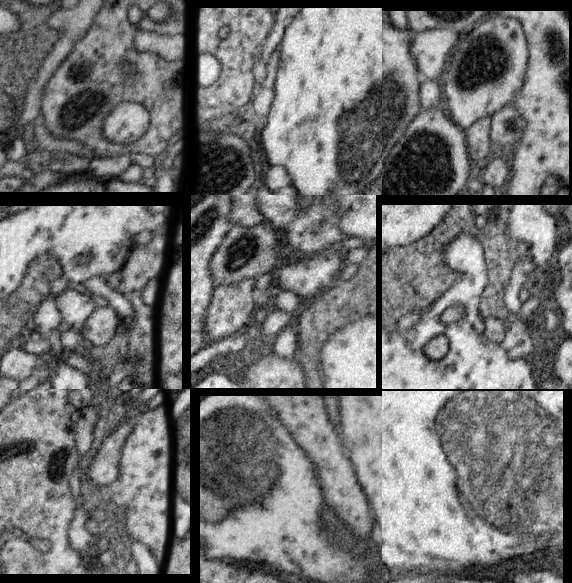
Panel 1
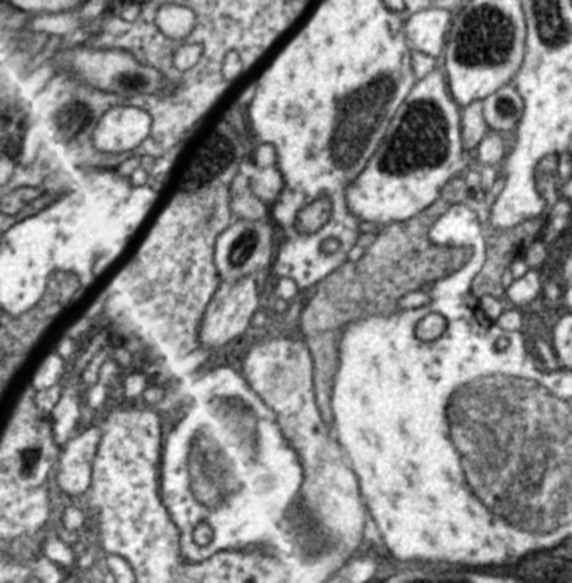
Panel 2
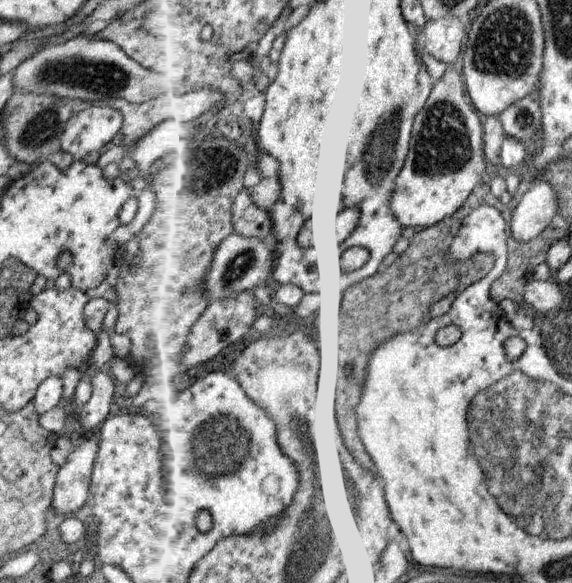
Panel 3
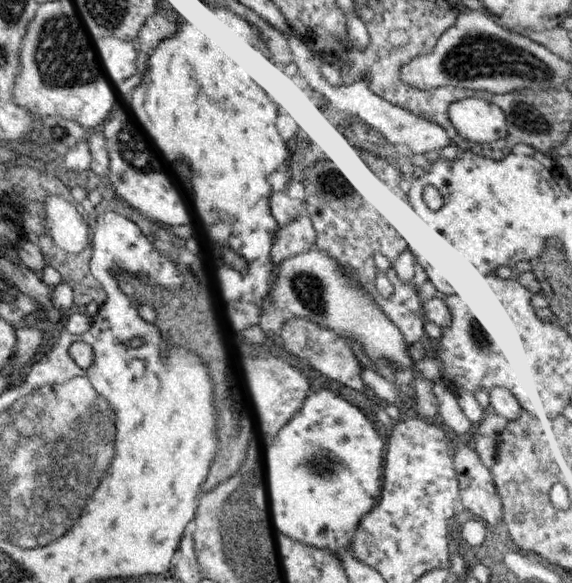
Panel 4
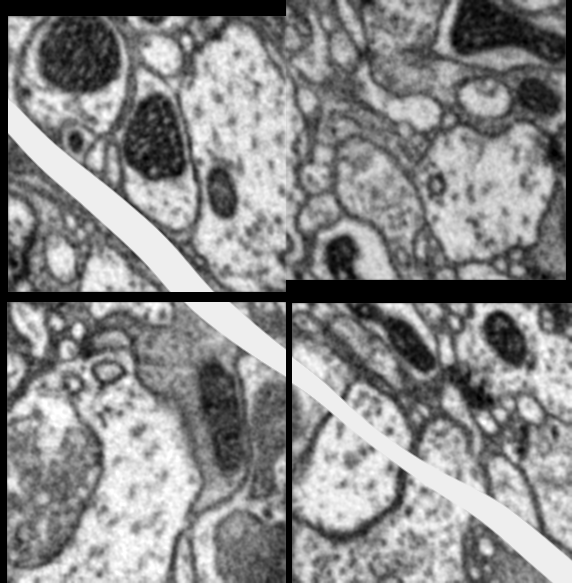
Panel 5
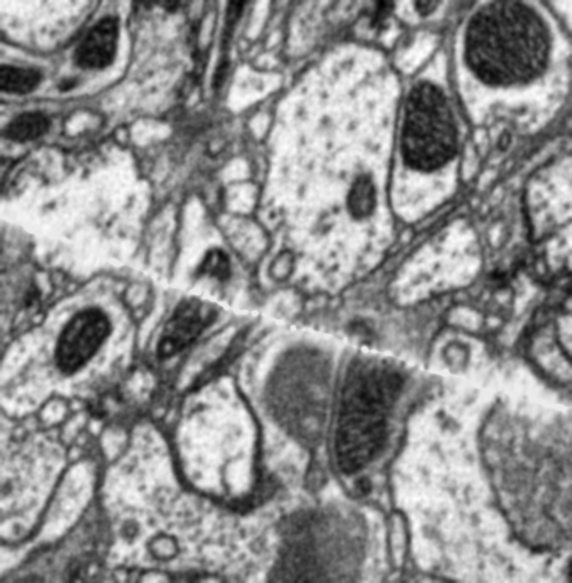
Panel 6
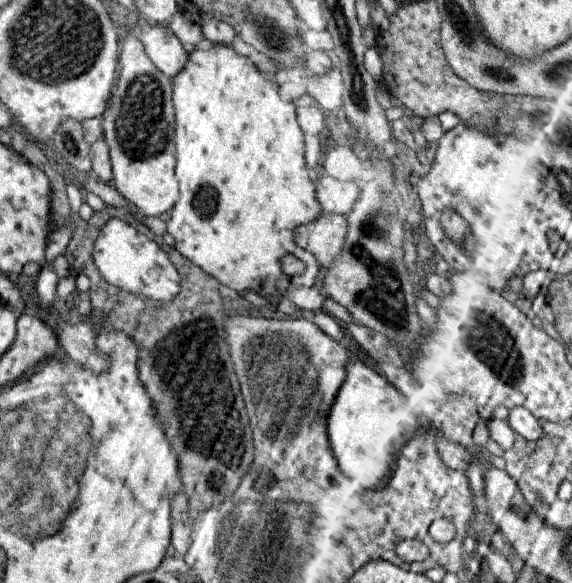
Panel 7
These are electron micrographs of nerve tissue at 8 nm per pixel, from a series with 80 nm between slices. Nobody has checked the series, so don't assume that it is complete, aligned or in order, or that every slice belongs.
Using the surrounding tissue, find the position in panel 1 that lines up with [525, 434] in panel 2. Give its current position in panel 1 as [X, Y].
[516, 444]

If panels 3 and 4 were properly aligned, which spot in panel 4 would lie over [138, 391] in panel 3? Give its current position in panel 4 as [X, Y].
[404, 395]

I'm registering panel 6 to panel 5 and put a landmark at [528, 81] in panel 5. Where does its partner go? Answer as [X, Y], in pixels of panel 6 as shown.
[46, 111]

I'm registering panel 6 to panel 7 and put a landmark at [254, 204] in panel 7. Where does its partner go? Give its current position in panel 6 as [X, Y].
[315, 209]

